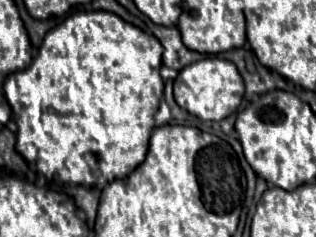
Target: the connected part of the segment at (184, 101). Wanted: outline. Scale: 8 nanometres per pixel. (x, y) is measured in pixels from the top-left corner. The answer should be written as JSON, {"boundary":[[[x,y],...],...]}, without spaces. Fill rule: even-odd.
{"boundary":[[[202,58],[180,70],[174,80],[174,98],[180,108],[186,108],[190,114],[202,120],[224,120],[240,106],[244,96],[244,80],[234,62],[224,58]]]}

